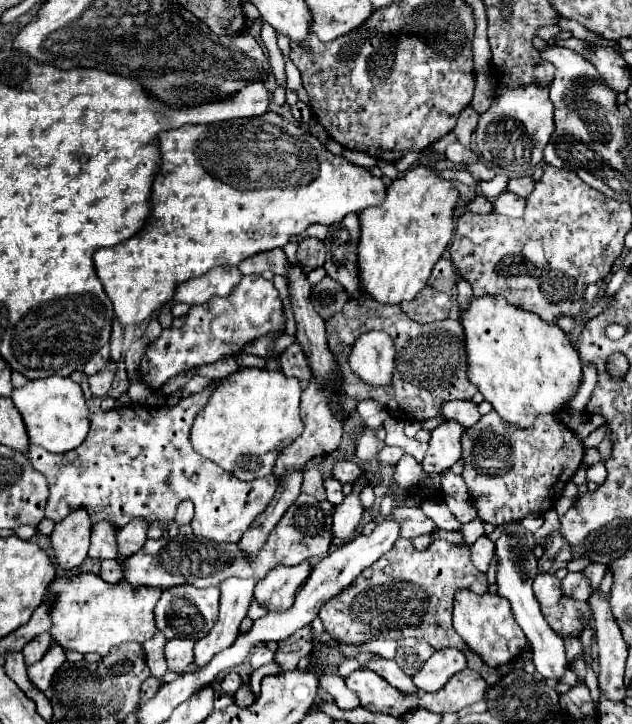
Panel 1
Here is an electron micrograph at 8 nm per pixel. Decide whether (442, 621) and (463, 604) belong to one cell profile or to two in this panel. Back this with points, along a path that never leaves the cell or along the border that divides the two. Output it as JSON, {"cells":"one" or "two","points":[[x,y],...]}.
{"cells":"two","points":[[488,592],[479,594],[470,588],[461,588],[456,591],[455,599],[453,600],[454,629],[471,649]]}

